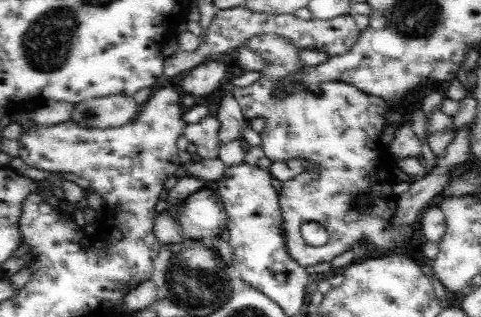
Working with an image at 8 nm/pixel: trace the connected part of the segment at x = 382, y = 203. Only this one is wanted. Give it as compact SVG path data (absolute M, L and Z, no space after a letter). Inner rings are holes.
M259 35L249 39L246 44L261 55L267 63L257 82L246 88L238 88L232 91L238 104L241 106L244 118L250 122L253 118L263 117L267 119L265 130L259 138L260 146L265 157L270 161L293 161L301 159L304 162L303 172L294 175L289 182L282 184L279 194L279 209L283 217L283 229L285 229L285 245L287 253L293 261L297 261L301 267L309 269L321 262L331 262L345 250L354 250L356 253L363 253L361 246L369 244L374 250L387 250L403 246L411 236L411 227L404 229L393 229L389 222L395 212L398 195L391 190L391 184L396 181L391 174L391 164L395 160L387 155L385 144L379 140L379 134L385 126L386 104L380 97L369 96L358 90L355 86L343 82L323 82L317 92L308 90L297 90L293 96L287 96L283 100L274 100L272 93L278 84L277 81L287 79L304 68L299 56L298 48L288 44L285 39L277 35ZM303 222L319 222L328 230L328 241L322 246L311 246L301 237L301 224Z

